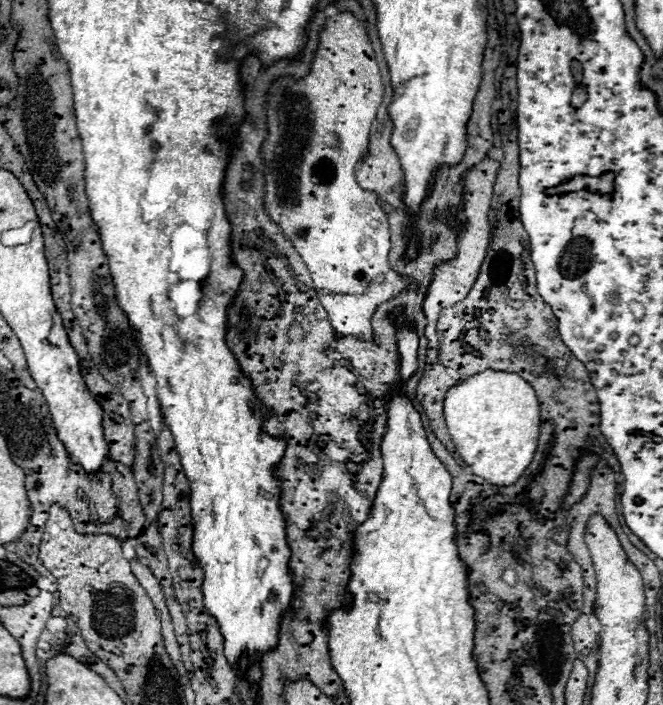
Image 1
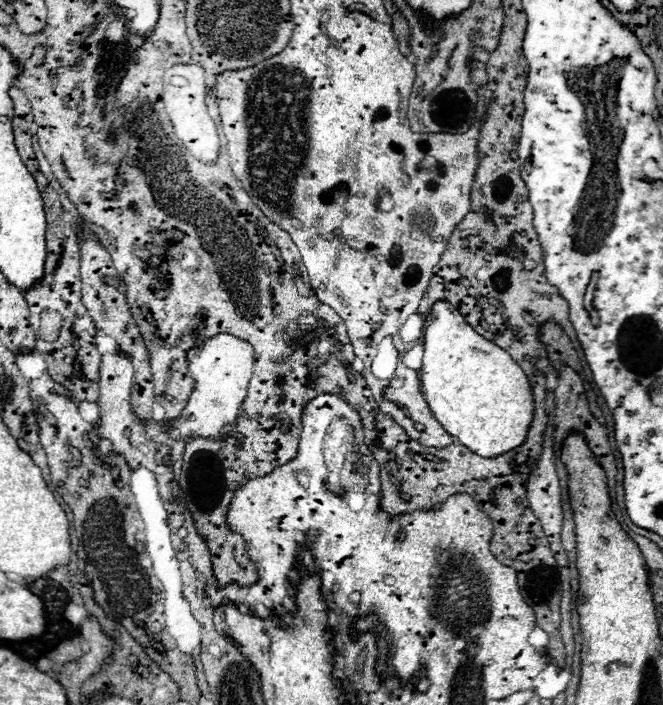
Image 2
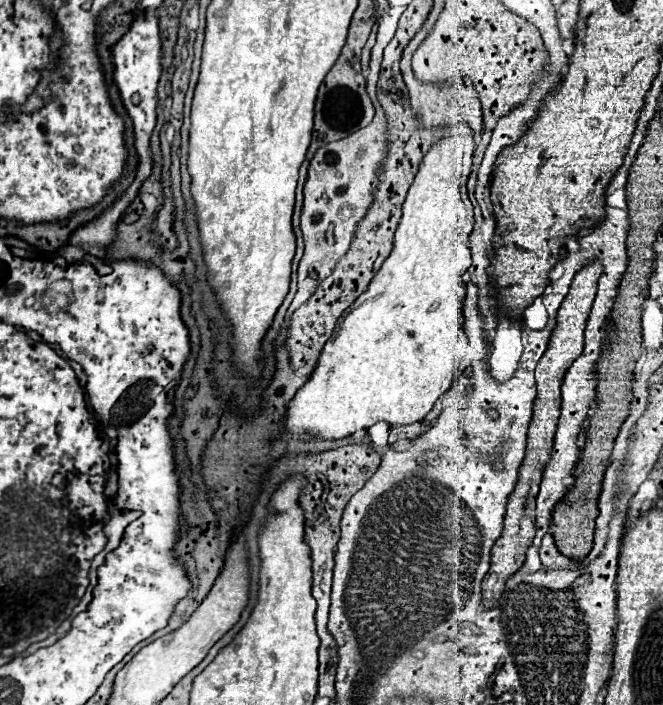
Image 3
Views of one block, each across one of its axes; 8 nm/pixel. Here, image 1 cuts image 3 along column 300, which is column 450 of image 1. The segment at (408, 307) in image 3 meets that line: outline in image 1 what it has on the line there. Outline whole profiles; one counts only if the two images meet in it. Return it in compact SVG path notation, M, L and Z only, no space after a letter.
M486 368L480 374L460 380L456 386L448 388L444 400L446 426L458 454L472 468L476 476L482 476L484 480L496 486L514 484L522 476L522 472L528 468L528 464L534 458L538 436L540 436L540 406L536 412L536 404L538 404L538 396L522 376L514 372L492 370L492 368Z

